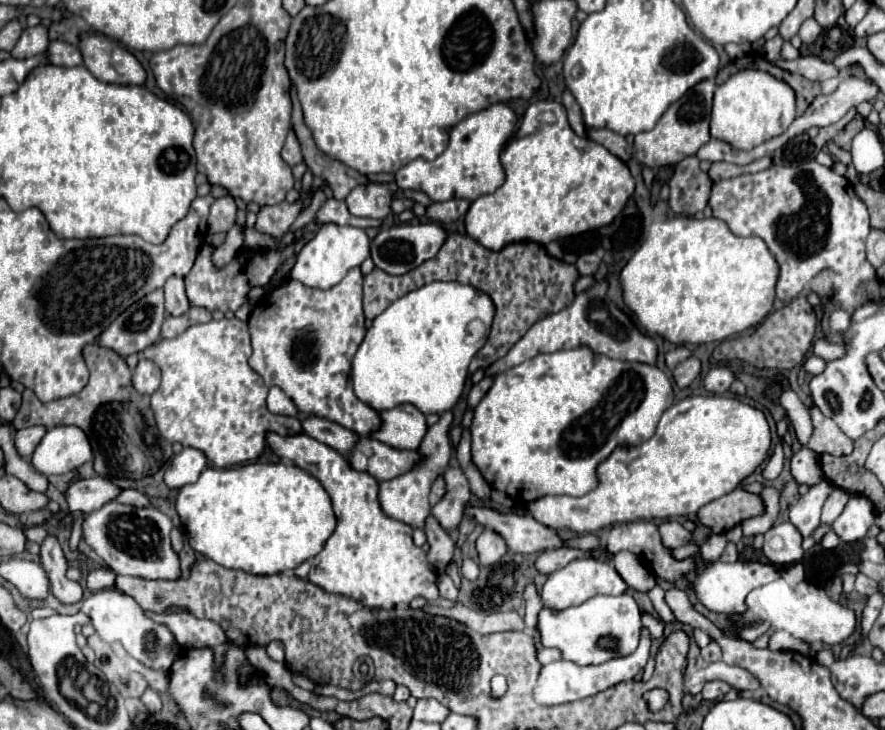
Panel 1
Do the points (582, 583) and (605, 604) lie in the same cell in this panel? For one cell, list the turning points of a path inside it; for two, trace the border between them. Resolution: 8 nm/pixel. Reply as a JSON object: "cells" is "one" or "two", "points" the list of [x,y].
{"cells":"two","points":[[544,606],[549,607],[553,611],[562,611],[567,607],[582,605],[591,597],[595,597],[595,595],[617,596],[629,591]]}

